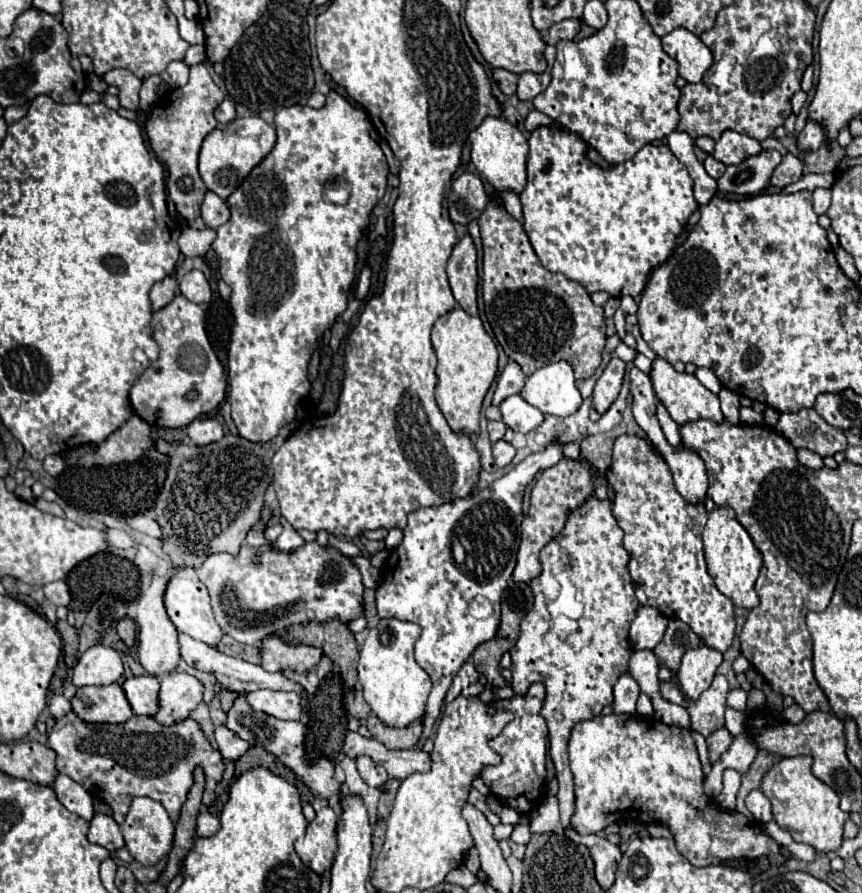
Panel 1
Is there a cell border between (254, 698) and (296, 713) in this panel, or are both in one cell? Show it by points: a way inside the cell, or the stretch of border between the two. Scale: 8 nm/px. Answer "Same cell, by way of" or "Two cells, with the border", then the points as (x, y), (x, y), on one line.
Same cell, by way of (275, 708)

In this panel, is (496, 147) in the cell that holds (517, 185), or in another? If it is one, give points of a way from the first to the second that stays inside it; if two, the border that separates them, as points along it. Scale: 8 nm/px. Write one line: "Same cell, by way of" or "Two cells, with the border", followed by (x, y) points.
Same cell, by way of (514, 184)

